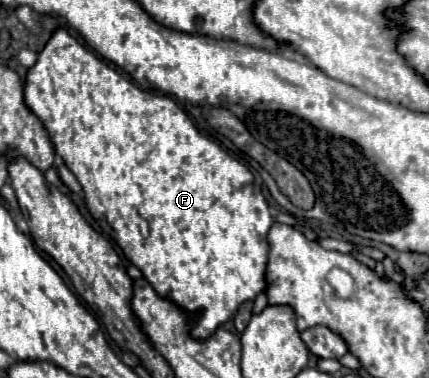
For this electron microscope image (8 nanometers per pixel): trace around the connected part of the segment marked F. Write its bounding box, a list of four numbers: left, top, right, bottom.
[23,28,273,338]

